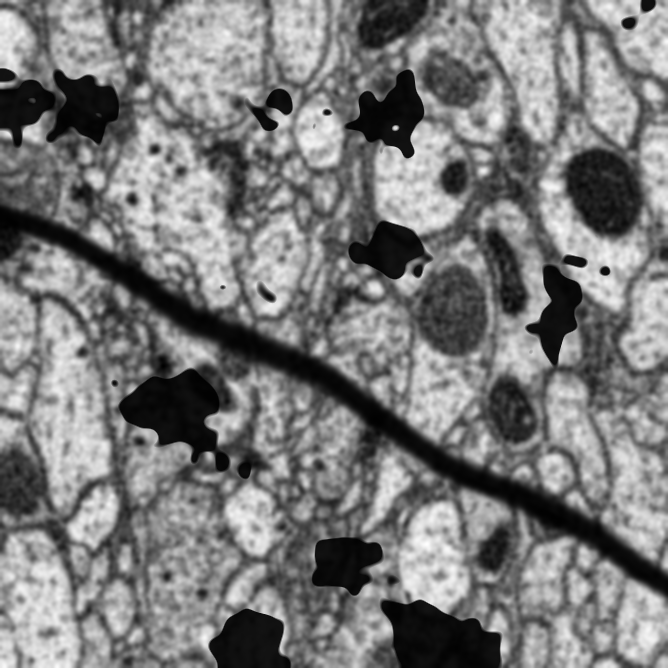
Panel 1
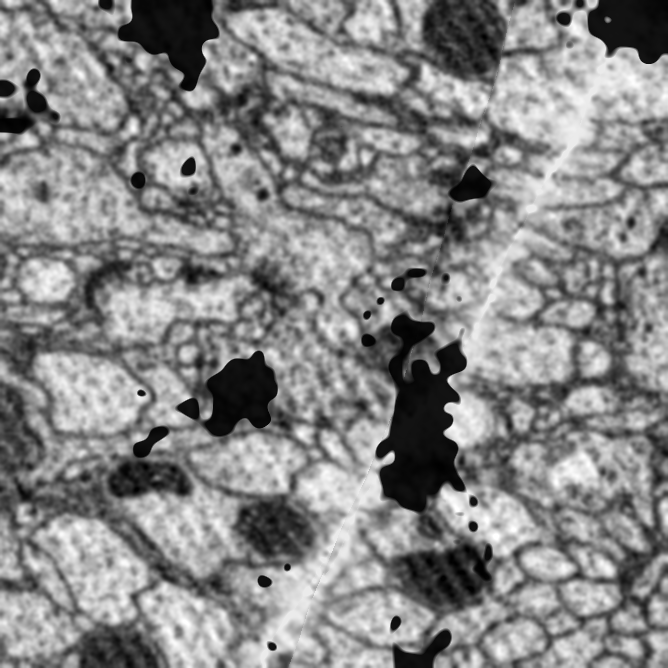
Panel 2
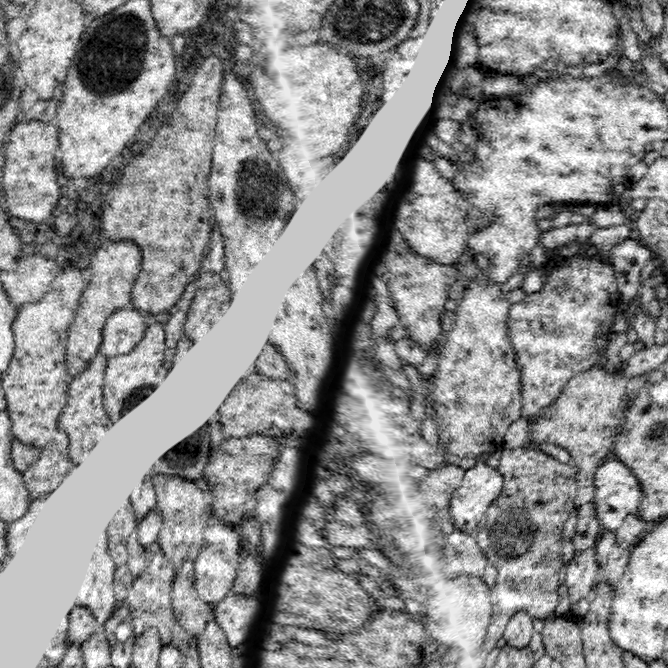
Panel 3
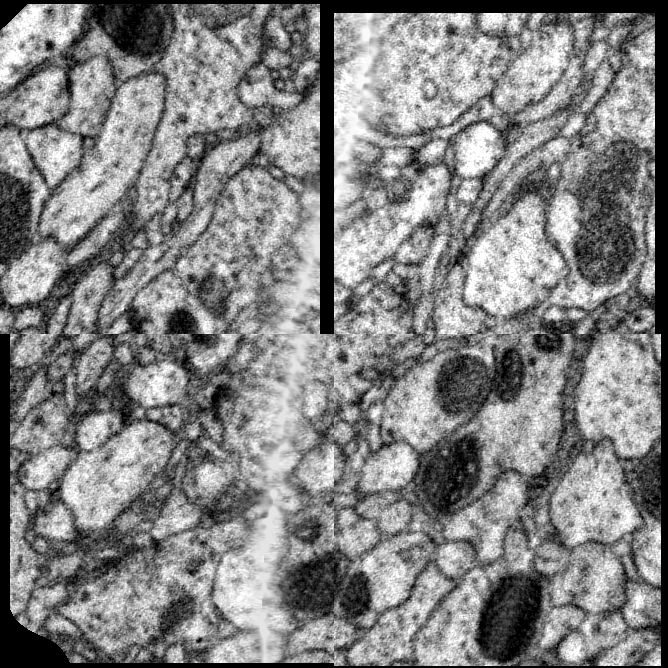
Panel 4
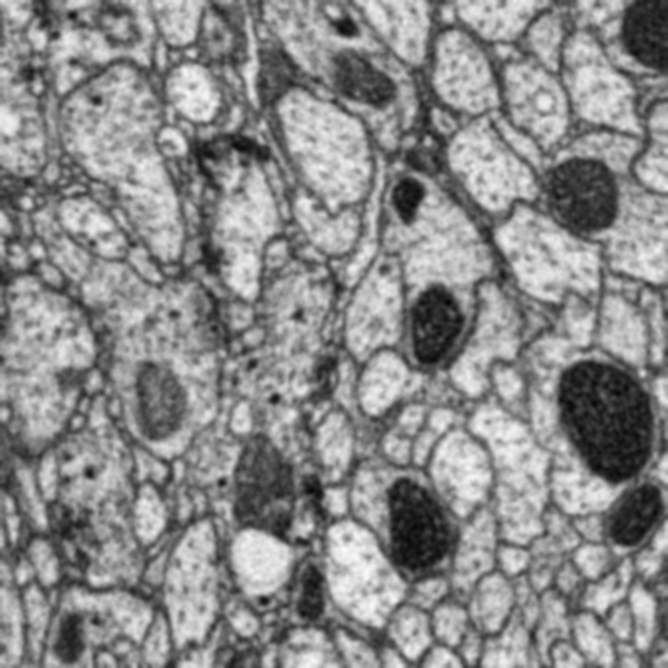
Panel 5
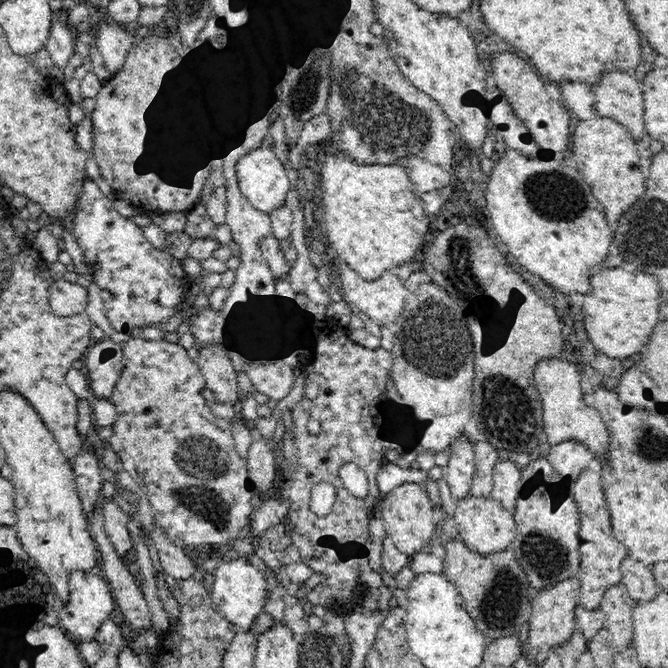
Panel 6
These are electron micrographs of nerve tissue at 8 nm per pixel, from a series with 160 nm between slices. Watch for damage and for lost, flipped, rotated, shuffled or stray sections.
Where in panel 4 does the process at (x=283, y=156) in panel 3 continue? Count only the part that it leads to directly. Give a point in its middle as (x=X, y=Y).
(x=458, y=325)

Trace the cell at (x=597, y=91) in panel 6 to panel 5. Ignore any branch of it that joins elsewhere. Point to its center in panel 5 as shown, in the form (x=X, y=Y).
(x=545, y=37)

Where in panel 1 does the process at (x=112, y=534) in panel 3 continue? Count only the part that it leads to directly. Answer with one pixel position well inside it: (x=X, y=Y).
(x=609, y=573)

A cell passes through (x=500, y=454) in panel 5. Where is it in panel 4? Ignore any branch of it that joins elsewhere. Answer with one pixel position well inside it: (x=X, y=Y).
(x=391, y=639)

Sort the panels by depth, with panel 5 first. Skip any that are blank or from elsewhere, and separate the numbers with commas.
5, 2, 4, 6, 1, 3

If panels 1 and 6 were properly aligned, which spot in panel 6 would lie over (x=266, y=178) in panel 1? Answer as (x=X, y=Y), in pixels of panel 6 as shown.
(x=230, y=244)

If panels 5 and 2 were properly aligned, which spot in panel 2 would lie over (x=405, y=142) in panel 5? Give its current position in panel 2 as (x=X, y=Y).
(x=56, y=459)

